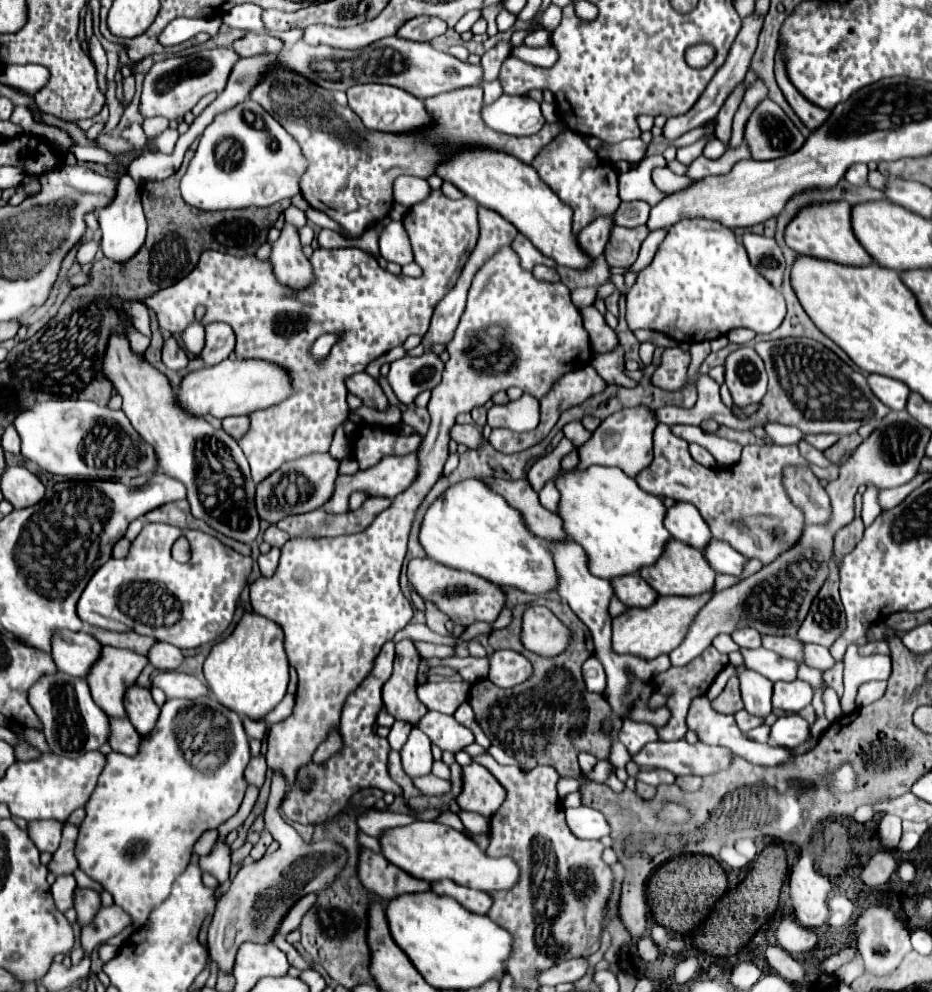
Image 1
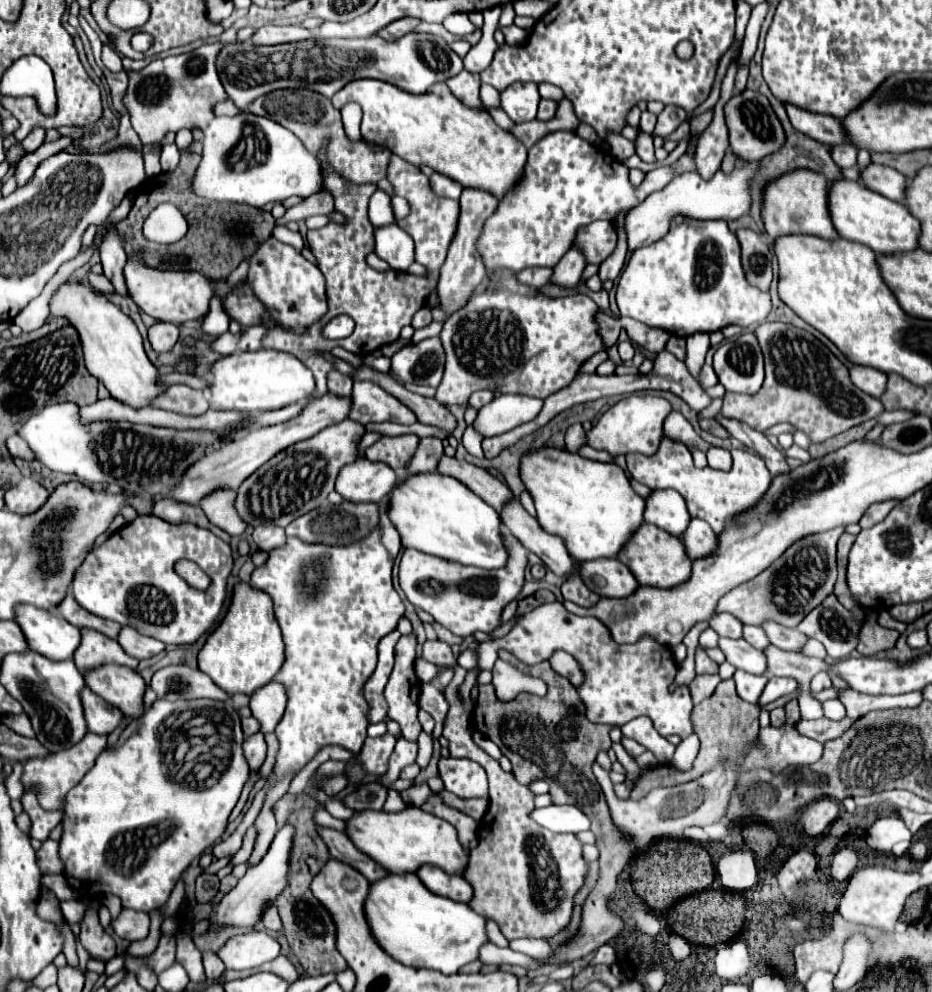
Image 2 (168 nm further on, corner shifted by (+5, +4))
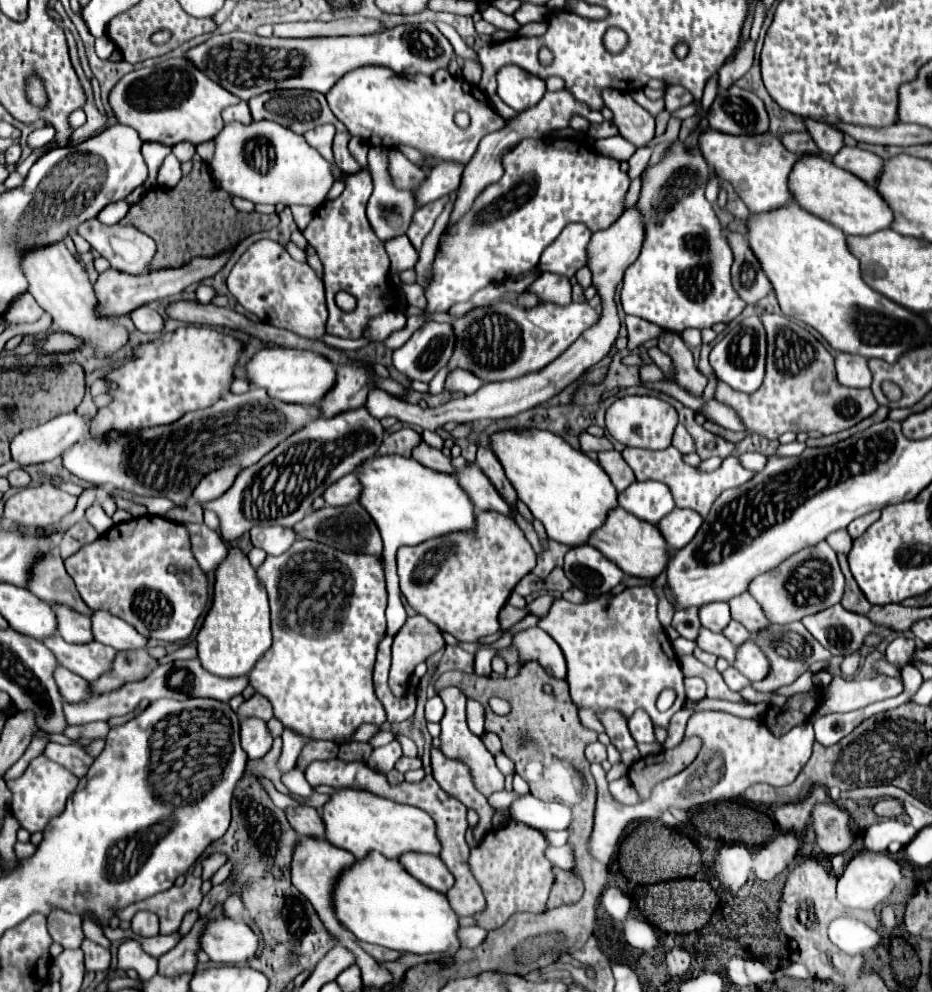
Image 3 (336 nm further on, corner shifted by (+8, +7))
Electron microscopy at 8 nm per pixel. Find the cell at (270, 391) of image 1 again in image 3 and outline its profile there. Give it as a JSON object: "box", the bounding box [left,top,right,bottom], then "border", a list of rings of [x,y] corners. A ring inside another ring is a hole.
{"box":[246,348,336,406],"border":[[[266,348],[250,360],[246,378],[252,382],[252,386],[264,386],[272,398],[312,406],[318,404],[320,396],[324,396],[324,392],[328,392],[328,388],[332,388],[336,382],[336,364],[316,356],[316,352],[300,348]]]}

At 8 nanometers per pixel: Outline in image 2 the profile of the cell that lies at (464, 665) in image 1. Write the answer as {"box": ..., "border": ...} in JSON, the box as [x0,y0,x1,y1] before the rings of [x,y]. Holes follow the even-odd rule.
{"box":[475,603,693,739],"border":[[[543,603],[533,611],[525,613],[515,627],[503,639],[493,639],[487,643],[479,643],[475,647],[477,667],[479,671],[491,669],[497,651],[507,649],[517,659],[527,665],[541,663],[541,657],[551,657],[553,651],[561,649],[579,659],[585,671],[585,683],[579,687],[579,695],[587,707],[587,719],[593,723],[607,725],[625,725],[627,721],[647,715],[655,729],[663,735],[679,735],[681,739],[693,733],[691,711],[693,701],[689,687],[677,687],[673,693],[667,691],[667,685],[673,683],[677,673],[677,665],[673,661],[671,649],[659,645],[657,641],[643,637],[633,645],[617,645],[611,639],[609,629],[595,617],[579,617],[569,613],[563,603]]]}

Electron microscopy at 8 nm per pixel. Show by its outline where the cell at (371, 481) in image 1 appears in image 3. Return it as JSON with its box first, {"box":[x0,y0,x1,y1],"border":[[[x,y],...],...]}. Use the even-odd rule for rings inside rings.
{"box":[322,474,360,506],"border":[[[348,474],[344,478],[340,478],[338,482],[334,482],[332,486],[326,488],[326,492],[322,494],[326,506],[348,506],[352,502],[358,500],[360,496],[360,482],[356,480],[354,474]]]}

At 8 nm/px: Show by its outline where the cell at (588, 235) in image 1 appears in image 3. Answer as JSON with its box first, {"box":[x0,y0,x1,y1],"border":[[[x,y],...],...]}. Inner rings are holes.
{"box":[526,272,570,304],"border":[[[542,272],[534,282],[532,288],[526,288],[526,292],[532,292],[538,296],[540,302],[552,302],[552,304],[568,304],[570,302],[570,282],[564,276]]]}

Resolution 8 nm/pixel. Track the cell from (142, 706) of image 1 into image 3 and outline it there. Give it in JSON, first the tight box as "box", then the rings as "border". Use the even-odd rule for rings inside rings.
{"box":[42,636,116,682],"border":[[[48,636],[48,640],[42,640],[44,646],[56,656],[56,662],[70,672],[82,676],[84,680],[92,682],[100,678],[112,664],[116,650],[108,648],[106,644],[100,644],[96,640],[88,644],[68,644],[62,636]]]}

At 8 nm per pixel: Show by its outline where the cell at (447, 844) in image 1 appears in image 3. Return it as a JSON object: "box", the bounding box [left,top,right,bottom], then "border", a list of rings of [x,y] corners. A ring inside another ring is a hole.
{"box":[322,788,440,860],"border":[[[344,788],[334,792],[322,808],[322,820],[328,832],[326,840],[342,850],[352,852],[358,860],[364,858],[370,850],[378,850],[386,858],[400,858],[400,854],[404,852],[440,854],[436,824],[424,810],[392,802],[388,798],[380,798],[366,790]]]}

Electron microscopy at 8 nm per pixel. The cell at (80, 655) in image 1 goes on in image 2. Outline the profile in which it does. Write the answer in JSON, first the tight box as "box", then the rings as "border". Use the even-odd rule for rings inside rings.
{"box":[15,605,81,661],"border":[[[19,605],[15,619],[25,633],[31,651],[37,651],[51,661],[71,659],[81,643],[81,631],[57,613]]]}

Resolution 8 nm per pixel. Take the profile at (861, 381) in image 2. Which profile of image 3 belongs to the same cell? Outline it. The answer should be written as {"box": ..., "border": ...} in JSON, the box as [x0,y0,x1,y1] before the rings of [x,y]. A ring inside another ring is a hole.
{"box":[834,352,872,388],"border":[[[838,352],[834,358],[834,364],[836,364],[840,384],[850,388],[868,388],[872,384],[872,374],[866,358]]]}

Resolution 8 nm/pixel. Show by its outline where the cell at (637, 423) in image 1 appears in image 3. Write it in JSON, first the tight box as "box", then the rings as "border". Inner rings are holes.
{"box":[606,396,678,450],"border":[[[624,396],[616,400],[606,412],[606,430],[612,438],[616,438],[624,446],[648,448],[648,450],[664,450],[670,446],[672,432],[678,424],[676,410],[654,396]]]}

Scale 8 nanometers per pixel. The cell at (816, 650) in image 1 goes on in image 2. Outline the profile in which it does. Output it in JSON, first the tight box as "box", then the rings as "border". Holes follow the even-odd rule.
{"box":[761,623,809,651],"border":[[[763,623],[761,627],[765,629],[769,641],[783,651],[803,651],[803,647],[807,645],[807,639],[809,639],[801,631],[783,627],[779,623]]]}

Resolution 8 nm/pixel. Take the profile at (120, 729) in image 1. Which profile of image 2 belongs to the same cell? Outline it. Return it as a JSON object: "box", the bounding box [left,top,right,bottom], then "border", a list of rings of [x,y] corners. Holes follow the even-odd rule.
{"box":[81,687,123,735],"border":[[[89,687],[81,691],[81,701],[85,709],[87,727],[91,733],[111,735],[121,725],[123,713],[117,707],[109,705],[105,699],[99,699],[99,695],[95,695]]]}

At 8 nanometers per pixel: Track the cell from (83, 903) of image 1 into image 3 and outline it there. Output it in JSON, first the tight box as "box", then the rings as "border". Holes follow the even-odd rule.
{"box":[82,940,110,972],"border":[[[90,940],[82,942],[82,950],[86,954],[86,970],[88,972],[106,972],[110,968],[110,952]]]}

